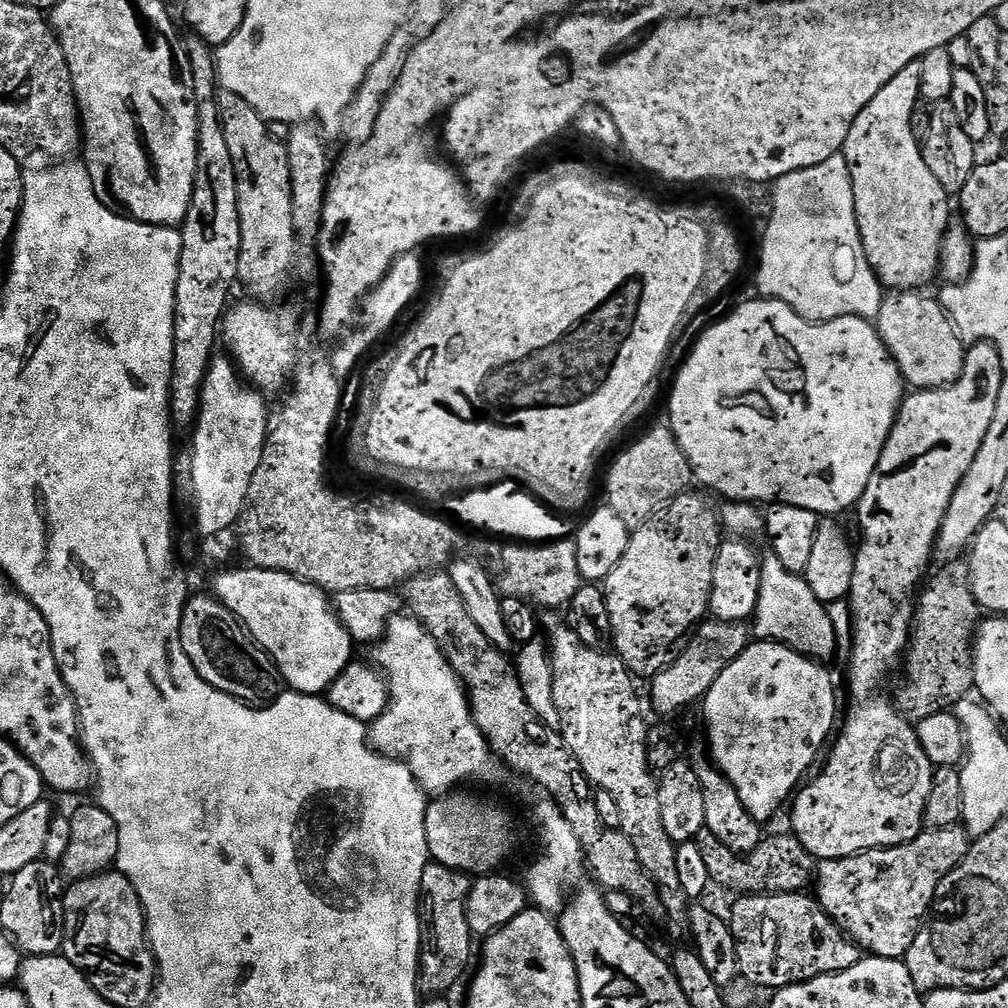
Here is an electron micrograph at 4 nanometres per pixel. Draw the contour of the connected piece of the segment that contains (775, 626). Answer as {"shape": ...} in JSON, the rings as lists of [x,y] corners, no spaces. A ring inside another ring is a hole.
{"shape":[[[773,554],[763,557],[762,586],[754,617],[754,636],[757,641],[771,640],[785,644],[813,660],[828,662],[836,654],[838,629],[828,617],[827,607],[820,602],[803,575],[786,570]],[[756,624],[756,628],[755,628]]]}

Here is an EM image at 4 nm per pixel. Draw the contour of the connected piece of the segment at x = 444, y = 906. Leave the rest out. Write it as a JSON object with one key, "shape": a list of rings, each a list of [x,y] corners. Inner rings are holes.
{"shape":[[[430,862],[422,870],[420,883],[420,942],[427,953],[419,983],[440,994],[451,993],[451,988],[464,976],[472,960],[470,922],[466,922],[466,902],[472,889],[473,877],[466,872],[456,872],[441,864]],[[428,952],[432,952],[428,956]]]}

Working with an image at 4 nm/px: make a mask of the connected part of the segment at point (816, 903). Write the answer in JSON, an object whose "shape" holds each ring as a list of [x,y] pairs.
{"shape":[[[766,892],[735,897],[730,927],[736,943],[739,975],[773,990],[804,984],[819,976],[850,970],[862,959],[862,949],[840,931],[815,895],[804,892]]]}

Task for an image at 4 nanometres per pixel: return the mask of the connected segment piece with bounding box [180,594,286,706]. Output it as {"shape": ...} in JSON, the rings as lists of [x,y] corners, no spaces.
{"shape":[[[189,595],[184,603],[180,641],[186,658],[190,658],[194,670],[198,670],[205,682],[230,694],[235,700],[242,700],[253,706],[271,704],[286,688],[276,663],[226,605],[217,600],[215,595],[207,595]]]}

